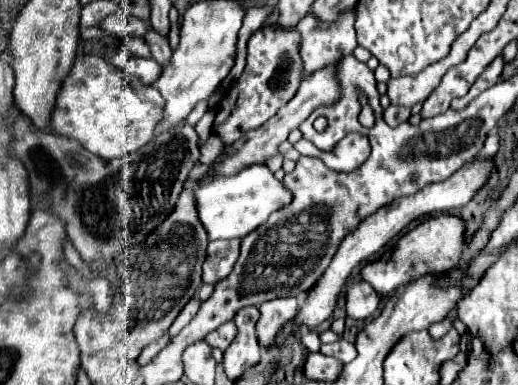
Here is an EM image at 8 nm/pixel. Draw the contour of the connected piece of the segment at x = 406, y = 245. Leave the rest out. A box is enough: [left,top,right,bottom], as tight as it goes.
[362,215,466,295]

